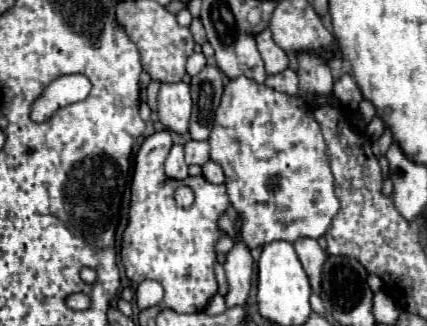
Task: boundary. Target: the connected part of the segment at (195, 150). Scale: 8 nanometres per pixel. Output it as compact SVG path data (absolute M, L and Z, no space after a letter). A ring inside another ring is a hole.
M189 140L185 144L185 162L187 164L199 164L199 166L209 162L209 144L207 142L197 142L197 140Z

